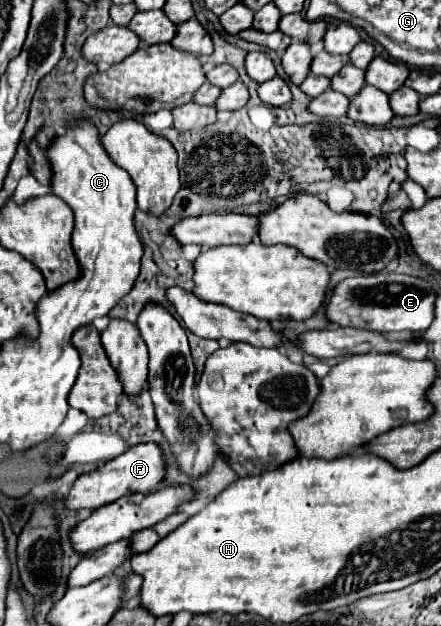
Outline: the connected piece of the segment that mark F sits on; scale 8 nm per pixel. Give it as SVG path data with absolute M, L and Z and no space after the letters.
M138 444L128 448L124 454L116 456L114 460L108 460L108 464L90 470L86 474L80 474L68 496L62 500L62 504L68 510L96 510L104 504L110 504L122 496L136 494L136 492L152 492L158 482L164 478L164 462L162 462L162 452L156 444Z

